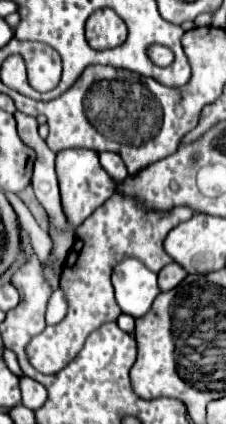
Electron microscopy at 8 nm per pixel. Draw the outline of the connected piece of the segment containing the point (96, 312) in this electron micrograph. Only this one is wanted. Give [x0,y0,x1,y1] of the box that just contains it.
[27,193,193,373]

